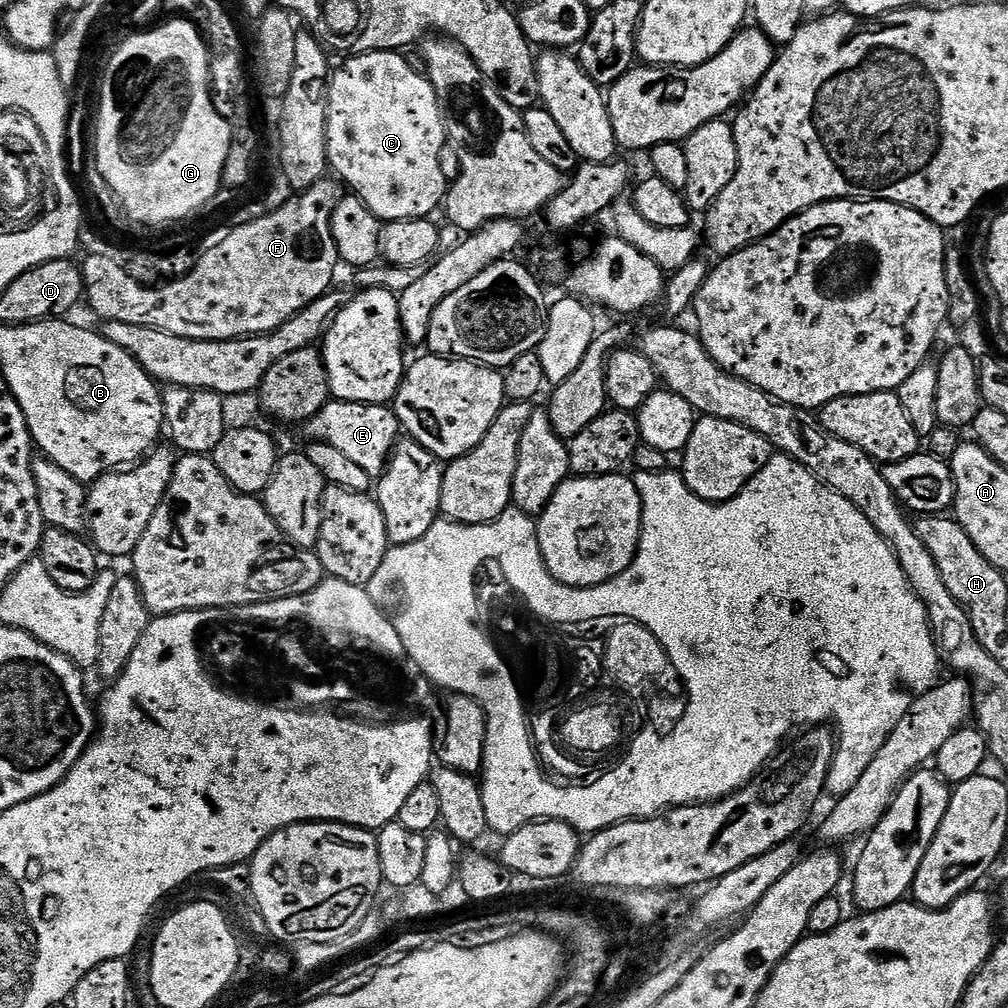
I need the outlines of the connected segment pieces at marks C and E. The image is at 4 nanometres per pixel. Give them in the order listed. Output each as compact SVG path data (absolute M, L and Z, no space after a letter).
M399 51L395 52L361 52L359 54L352 54L347 57L348 60L345 62L344 65L341 66L340 69L333 71L331 73L330 79L328 81L328 125L326 126L326 134L324 137L326 138L326 146L328 147L328 167L331 169L331 171L334 173L345 185L346 183L349 184L351 191L356 195L361 202L366 205L367 208L369 208L370 211L372 211L373 214L378 217L378 219L382 222L391 222L394 220L423 220L425 218L431 217L433 214L431 213L432 211L435 210L436 207L443 205L446 200L446 193L450 187L450 180L449 177L444 177L444 168L440 163L443 162L444 160L444 148L446 152L446 145L449 143L448 139L448 130L447 127L444 123L444 109L440 103L440 99L436 96L436 91L434 90L434 86L432 85L431 82L428 81L427 75L423 71L420 72L415 72L414 69L411 68L410 65L407 64L406 61L403 60L401 53Z
M329 399L322 410L314 418L310 418L303 425L302 431L309 437L309 441L317 444L329 444L334 446L334 450L339 450L341 454L346 454L346 458L352 459L361 470L366 470L374 478L383 476L388 468L388 461L392 458L392 452L402 439L402 429L400 420L395 411L388 404L363 404L362 402L346 402L345 400Z

